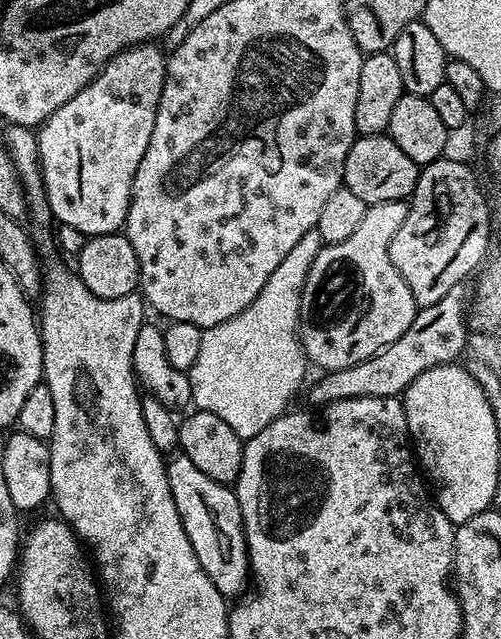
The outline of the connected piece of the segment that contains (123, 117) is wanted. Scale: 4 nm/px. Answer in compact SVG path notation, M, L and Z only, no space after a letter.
M157 44L133 46L130 50L123 51L122 54L116 54L94 76L91 84L87 84L87 88L83 88L75 96L71 96L71 100L67 100L67 104L63 104L63 108L59 108L46 122L41 123L39 129L36 131L36 136L37 151L39 152L39 160L41 161L41 175L43 176L43 184L45 185L45 199L49 205L50 215L54 219L57 217L62 222L62 227L77 230L86 236L92 236L94 234L116 234L124 227L125 217L129 211L129 201L133 195L135 172L139 172L139 160L143 160L143 152L147 152L147 144L151 144L151 131L155 129L155 112L159 108L159 96L163 92L166 65L166 51L161 51L157 47Z

